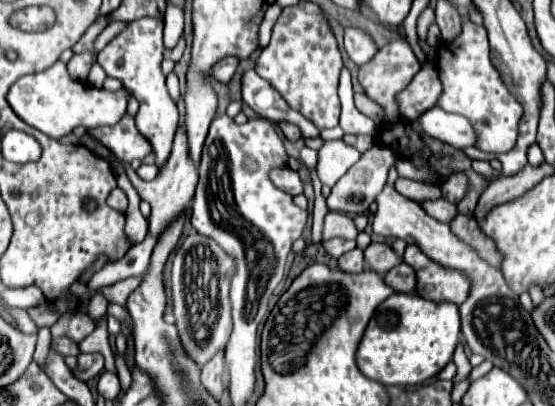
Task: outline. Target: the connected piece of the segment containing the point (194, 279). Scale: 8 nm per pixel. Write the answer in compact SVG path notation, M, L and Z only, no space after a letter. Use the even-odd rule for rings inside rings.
M190 233L176 249L172 263L172 297L174 315L180 339L188 355L204 365L216 351L220 351L232 331L232 307L228 299L230 279L236 273L232 255L228 255L214 239L200 233Z

